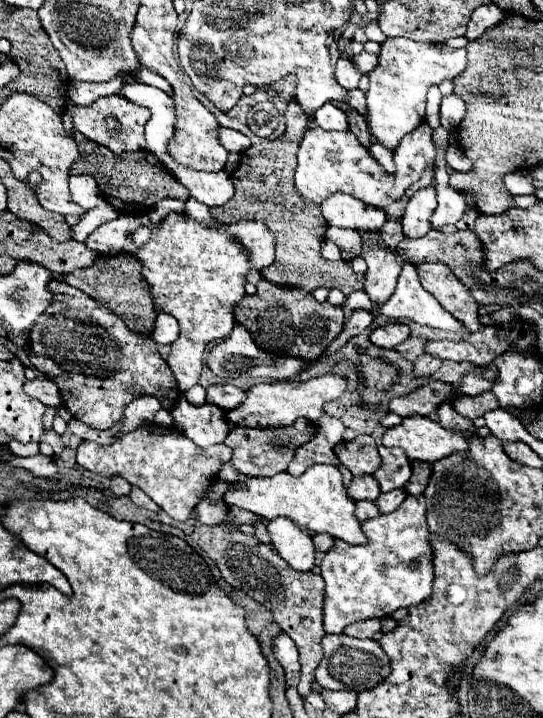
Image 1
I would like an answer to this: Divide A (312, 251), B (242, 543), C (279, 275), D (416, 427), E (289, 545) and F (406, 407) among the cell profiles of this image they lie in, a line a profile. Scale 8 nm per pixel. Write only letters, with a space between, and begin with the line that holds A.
A C
B
D
E
F

